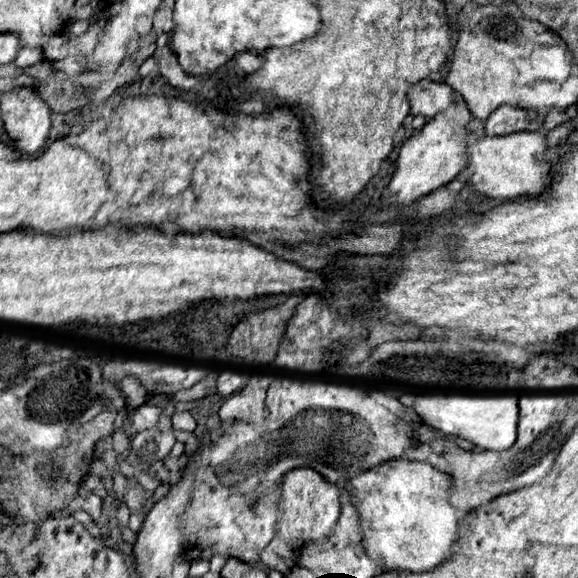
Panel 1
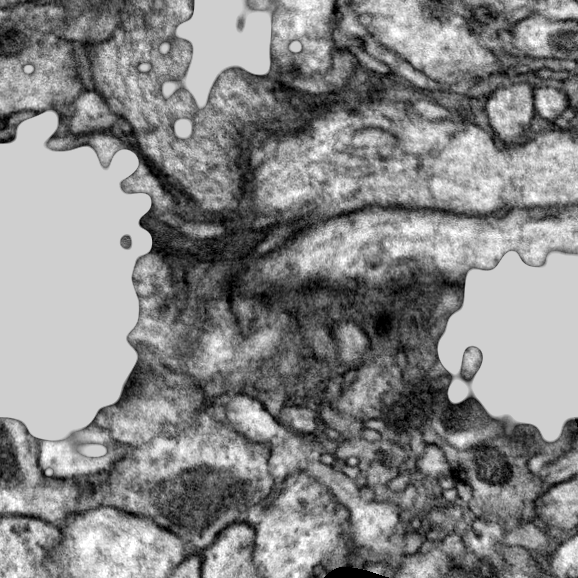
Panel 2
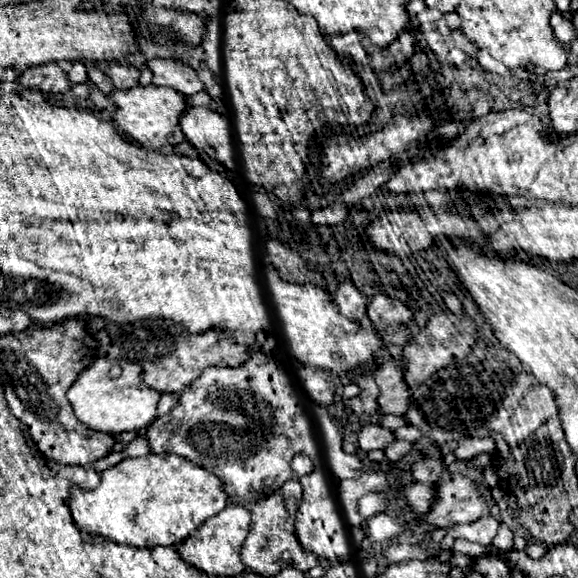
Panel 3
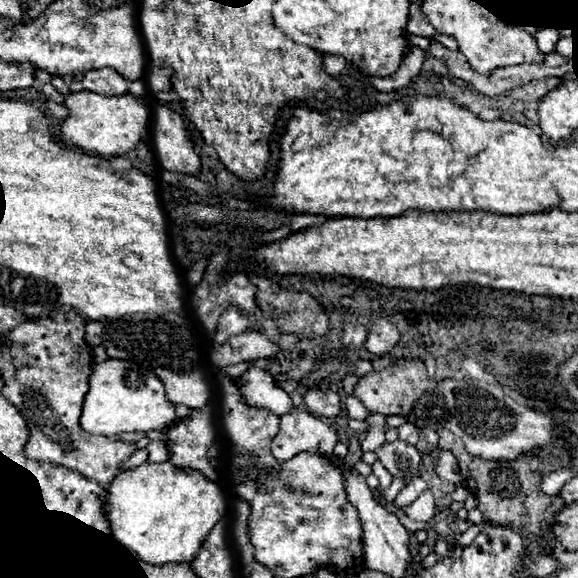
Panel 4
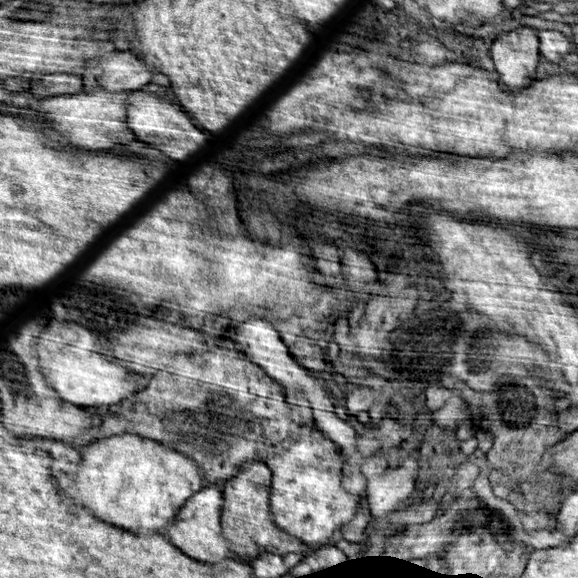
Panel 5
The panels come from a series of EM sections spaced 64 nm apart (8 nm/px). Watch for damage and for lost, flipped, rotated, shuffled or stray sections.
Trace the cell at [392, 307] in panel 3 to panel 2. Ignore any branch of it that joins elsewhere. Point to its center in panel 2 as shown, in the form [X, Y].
[351, 346]

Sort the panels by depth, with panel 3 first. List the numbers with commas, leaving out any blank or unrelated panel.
3, 5, 2, 4, 1

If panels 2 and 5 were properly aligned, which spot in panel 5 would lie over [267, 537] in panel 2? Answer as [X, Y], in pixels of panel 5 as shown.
[285, 484]

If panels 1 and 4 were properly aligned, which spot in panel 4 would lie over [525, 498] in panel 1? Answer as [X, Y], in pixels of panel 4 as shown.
[52, 471]

